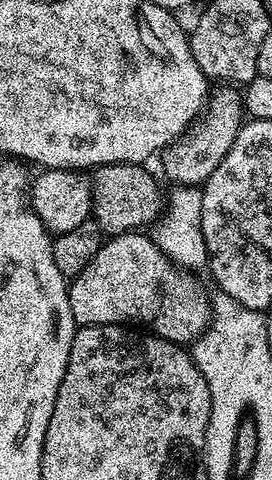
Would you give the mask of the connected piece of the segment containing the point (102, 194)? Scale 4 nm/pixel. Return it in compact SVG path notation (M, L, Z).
M99 165L92 173L92 188L93 220L98 222L103 234L110 237L145 230L162 216L164 189L162 193L157 179L142 165Z

